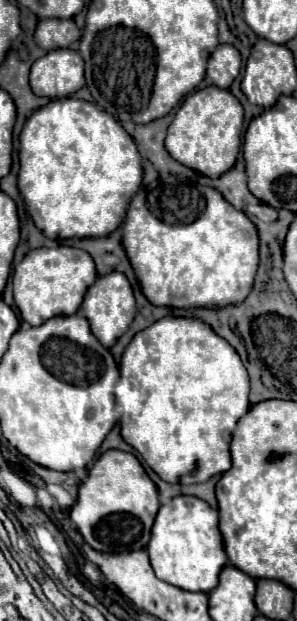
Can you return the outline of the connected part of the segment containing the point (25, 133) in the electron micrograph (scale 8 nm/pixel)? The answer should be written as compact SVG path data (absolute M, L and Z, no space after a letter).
M78 98L50 100L38 108L20 134L18 188L36 228L48 238L102 238L112 234L126 214L130 198L142 184L140 152L120 122L98 104Z

